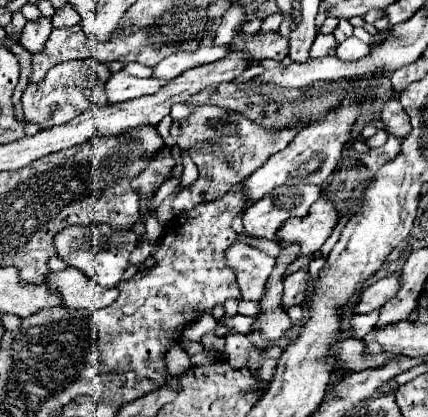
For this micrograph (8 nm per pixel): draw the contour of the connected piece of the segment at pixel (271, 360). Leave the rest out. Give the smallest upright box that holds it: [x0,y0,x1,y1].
[222,329,283,382]

